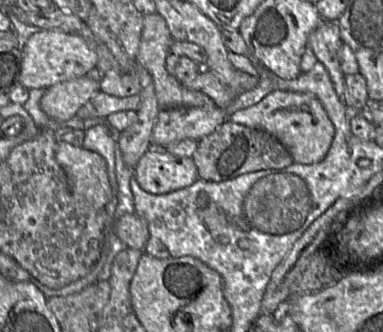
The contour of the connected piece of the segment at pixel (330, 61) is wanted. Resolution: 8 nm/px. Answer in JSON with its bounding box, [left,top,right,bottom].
[308,21,347,105]

